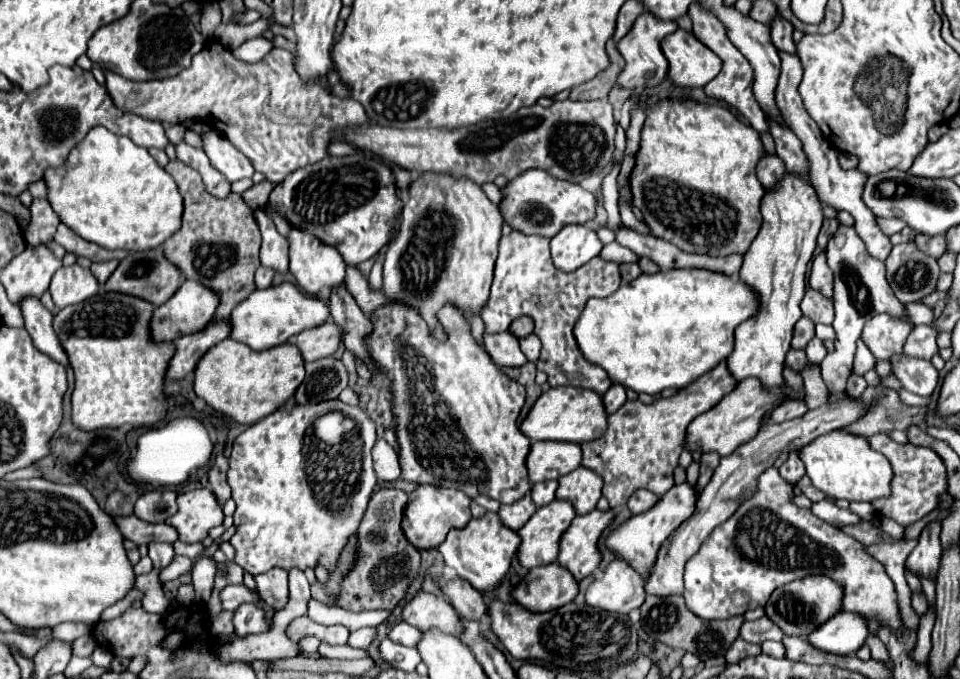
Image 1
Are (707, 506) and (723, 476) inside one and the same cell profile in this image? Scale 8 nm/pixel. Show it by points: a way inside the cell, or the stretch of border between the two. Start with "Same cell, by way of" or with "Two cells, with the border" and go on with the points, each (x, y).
Same cell, by way of (711, 493)

